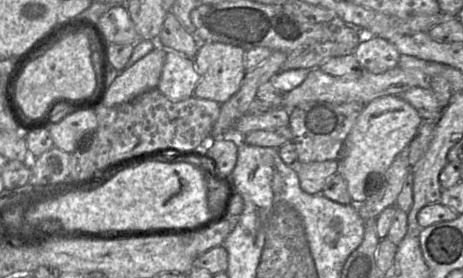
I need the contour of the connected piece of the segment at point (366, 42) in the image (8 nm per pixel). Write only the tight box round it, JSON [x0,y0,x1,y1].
[354,34,401,74]

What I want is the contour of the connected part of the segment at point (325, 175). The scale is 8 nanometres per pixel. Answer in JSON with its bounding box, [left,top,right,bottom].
[295,160,338,195]

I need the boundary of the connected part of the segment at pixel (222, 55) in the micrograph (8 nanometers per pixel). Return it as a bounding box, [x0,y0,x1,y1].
[194,42,246,104]

